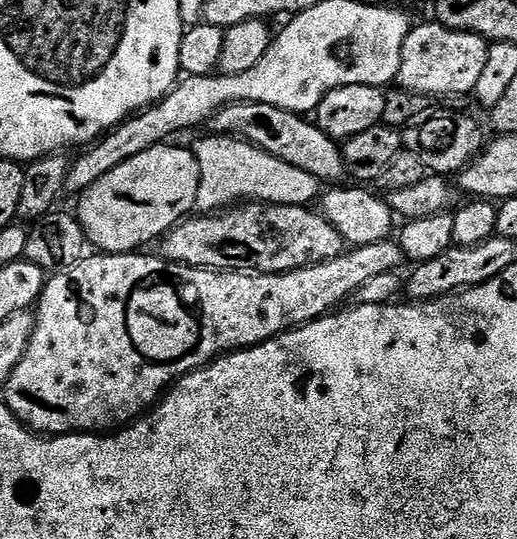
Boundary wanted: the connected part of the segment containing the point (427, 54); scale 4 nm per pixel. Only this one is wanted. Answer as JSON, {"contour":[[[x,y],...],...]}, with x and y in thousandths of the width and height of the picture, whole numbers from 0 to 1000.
{"contour":[[[841,39],[799,48],[778,83],[778,121],[766,137],[766,154],[779,167],[810,176],[911,178],[940,121],[944,83],[942,72],[917,61],[880,58]]]}

